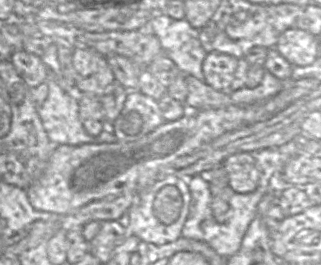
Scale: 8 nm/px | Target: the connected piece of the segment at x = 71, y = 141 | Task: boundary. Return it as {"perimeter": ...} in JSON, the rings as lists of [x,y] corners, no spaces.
{"perimeter":[[[47,79],[45,82],[48,85],[48,96],[37,109],[37,113],[54,145],[77,146],[118,141],[112,125],[108,125],[96,137],[89,135],[80,120],[78,94],[67,94],[53,79]]]}

